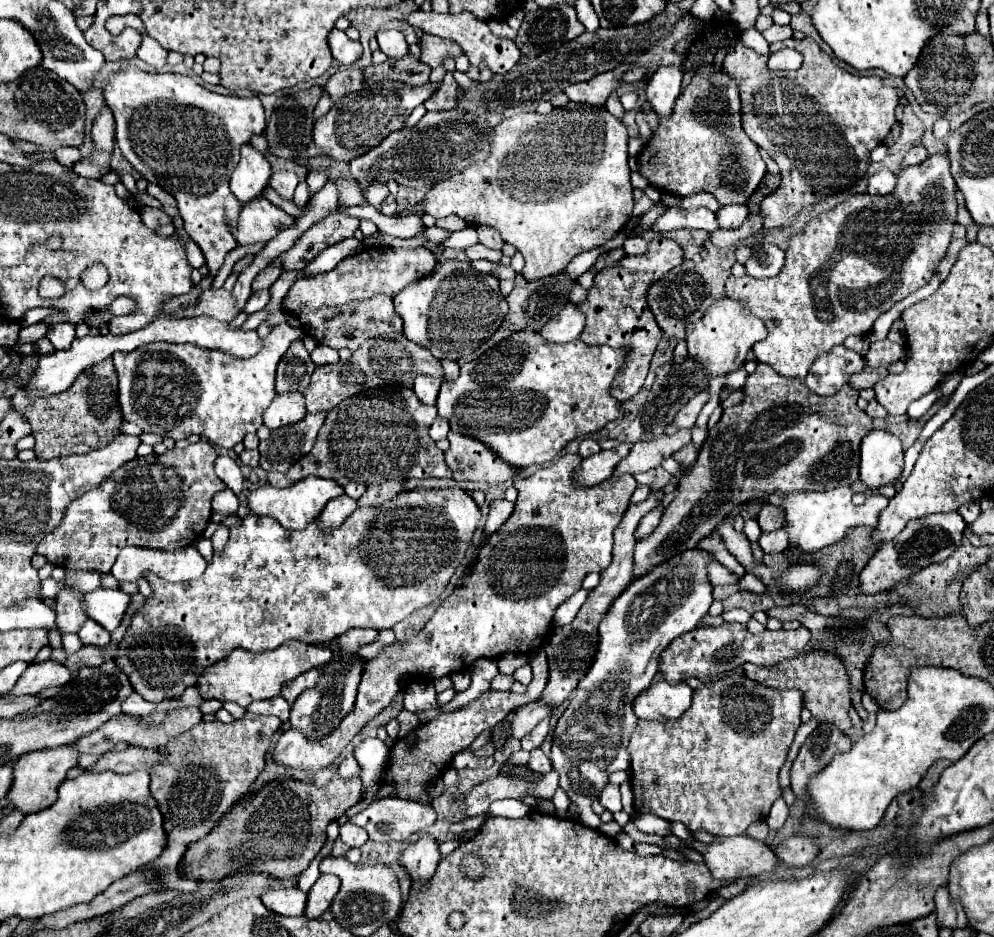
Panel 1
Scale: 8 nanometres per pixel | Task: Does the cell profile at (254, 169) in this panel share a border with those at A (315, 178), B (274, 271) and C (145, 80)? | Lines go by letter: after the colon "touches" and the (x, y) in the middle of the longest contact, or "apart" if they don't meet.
A: apart
B: apart
C: touches (232, 171)

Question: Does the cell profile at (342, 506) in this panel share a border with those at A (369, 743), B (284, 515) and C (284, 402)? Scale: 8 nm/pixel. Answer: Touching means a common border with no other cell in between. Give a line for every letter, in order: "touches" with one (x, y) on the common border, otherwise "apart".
A: apart
B: touches (327, 503)
C: apart

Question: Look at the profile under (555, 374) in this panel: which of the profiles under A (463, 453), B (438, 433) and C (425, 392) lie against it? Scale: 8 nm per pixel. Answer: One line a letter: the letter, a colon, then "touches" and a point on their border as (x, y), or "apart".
A: touches (487, 447)
B: touches (447, 421)
C: touches (438, 392)

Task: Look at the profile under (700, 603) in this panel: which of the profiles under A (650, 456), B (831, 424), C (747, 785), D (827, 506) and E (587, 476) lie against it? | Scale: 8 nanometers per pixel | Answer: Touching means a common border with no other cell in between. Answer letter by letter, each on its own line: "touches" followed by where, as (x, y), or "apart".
A: apart
B: touches (667, 559)
C: touches (628, 743)
D: apart
E: apart

